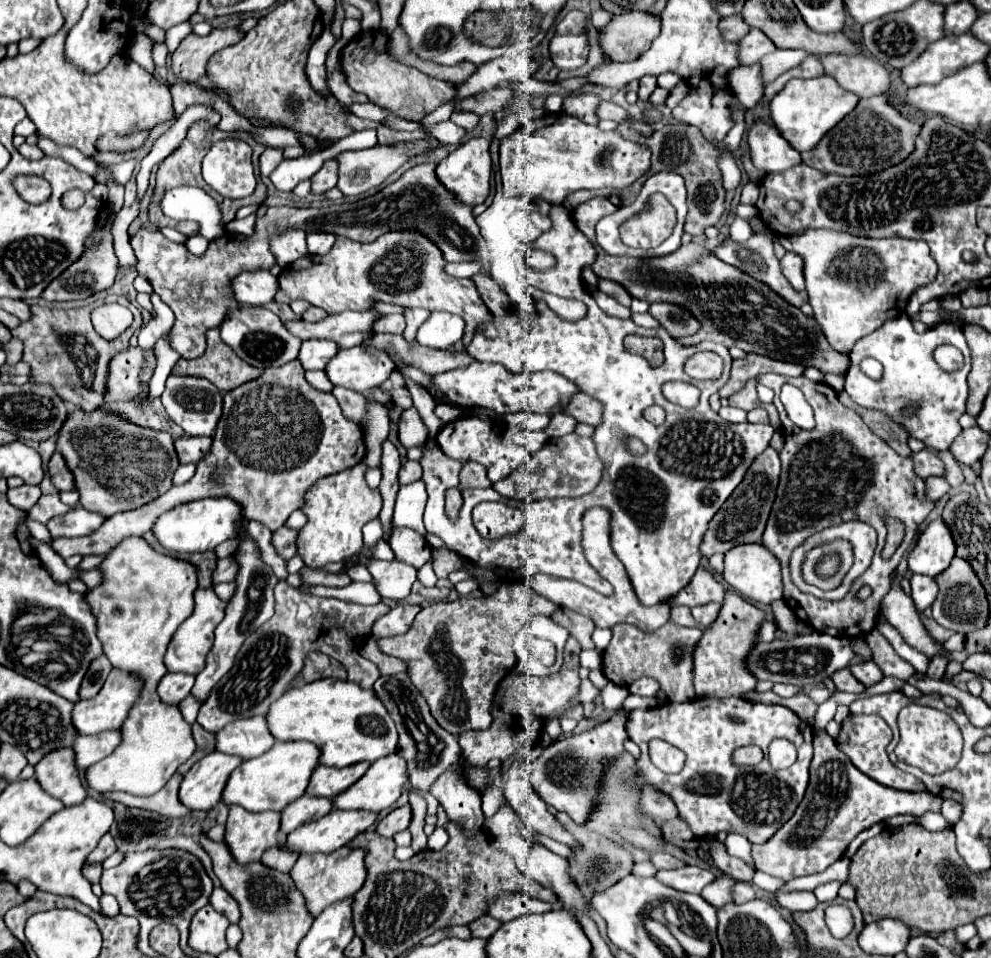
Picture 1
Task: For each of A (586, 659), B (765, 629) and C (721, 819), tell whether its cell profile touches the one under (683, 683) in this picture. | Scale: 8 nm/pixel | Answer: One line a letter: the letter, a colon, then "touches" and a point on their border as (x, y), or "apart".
A: touches (601, 660)
B: apart
C: touches (681, 701)

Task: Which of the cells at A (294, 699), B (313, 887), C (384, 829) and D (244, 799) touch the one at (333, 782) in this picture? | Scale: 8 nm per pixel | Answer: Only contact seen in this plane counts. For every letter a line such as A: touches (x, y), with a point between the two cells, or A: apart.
A: touches (344, 766)
B: apart
C: apart
D: touches (309, 778)

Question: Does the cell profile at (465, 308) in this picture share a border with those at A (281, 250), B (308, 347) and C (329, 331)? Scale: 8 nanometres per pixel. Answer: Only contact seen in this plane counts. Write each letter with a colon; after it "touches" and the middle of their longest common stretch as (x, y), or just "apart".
A: touches (296, 260)
B: apart
C: touches (348, 309)

